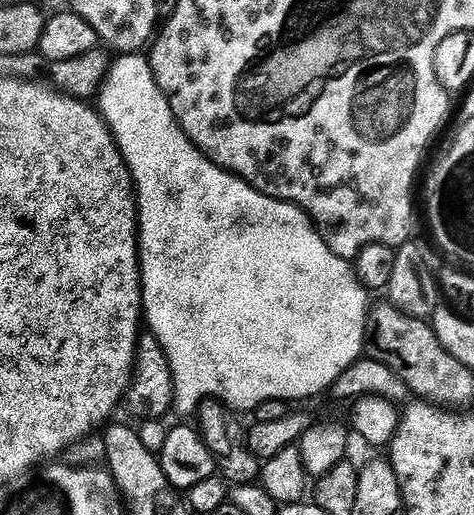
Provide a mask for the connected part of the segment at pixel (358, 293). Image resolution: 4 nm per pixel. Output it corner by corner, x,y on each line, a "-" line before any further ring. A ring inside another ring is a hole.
138,53
119,56
113,62
106,83
96,98
97,108
114,134
114,144
118,146
126,161
126,168
134,179
136,200
138,203
138,247
140,250
140,268
142,270
142,311
144,325
154,334
168,363
170,374
174,377
175,410
192,414
202,405
204,399
213,399
222,405
234,409
257,410
258,406
269,401
295,403
305,397
318,397
325,394
360,360
366,343
366,314
368,312
367,290
362,288
358,276
354,274
351,262
345,257
338,257
324,243
324,239
314,228
314,222
303,213
297,205
289,205
286,201
277,201
260,191
253,189
246,181
232,173
227,173
220,166
212,164
191,141
178,125
172,115
172,107
168,107
168,99
160,91
154,78
149,60

